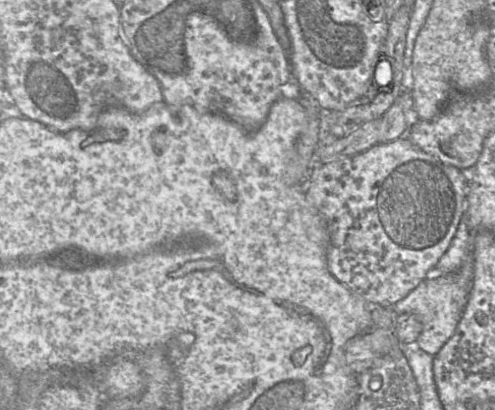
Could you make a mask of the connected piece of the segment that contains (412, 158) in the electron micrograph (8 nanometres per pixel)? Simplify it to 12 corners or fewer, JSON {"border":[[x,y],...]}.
{"border":[[407,137],[315,166],[331,274],[392,307],[467,206]]}

